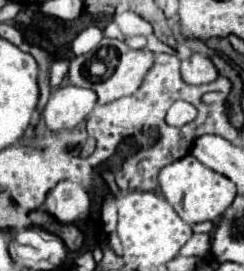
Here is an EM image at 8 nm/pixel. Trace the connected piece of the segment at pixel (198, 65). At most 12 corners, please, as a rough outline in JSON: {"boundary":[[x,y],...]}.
{"boundary":[[192,54],[182,60],[186,84],[208,84],[218,78],[210,58]]}

